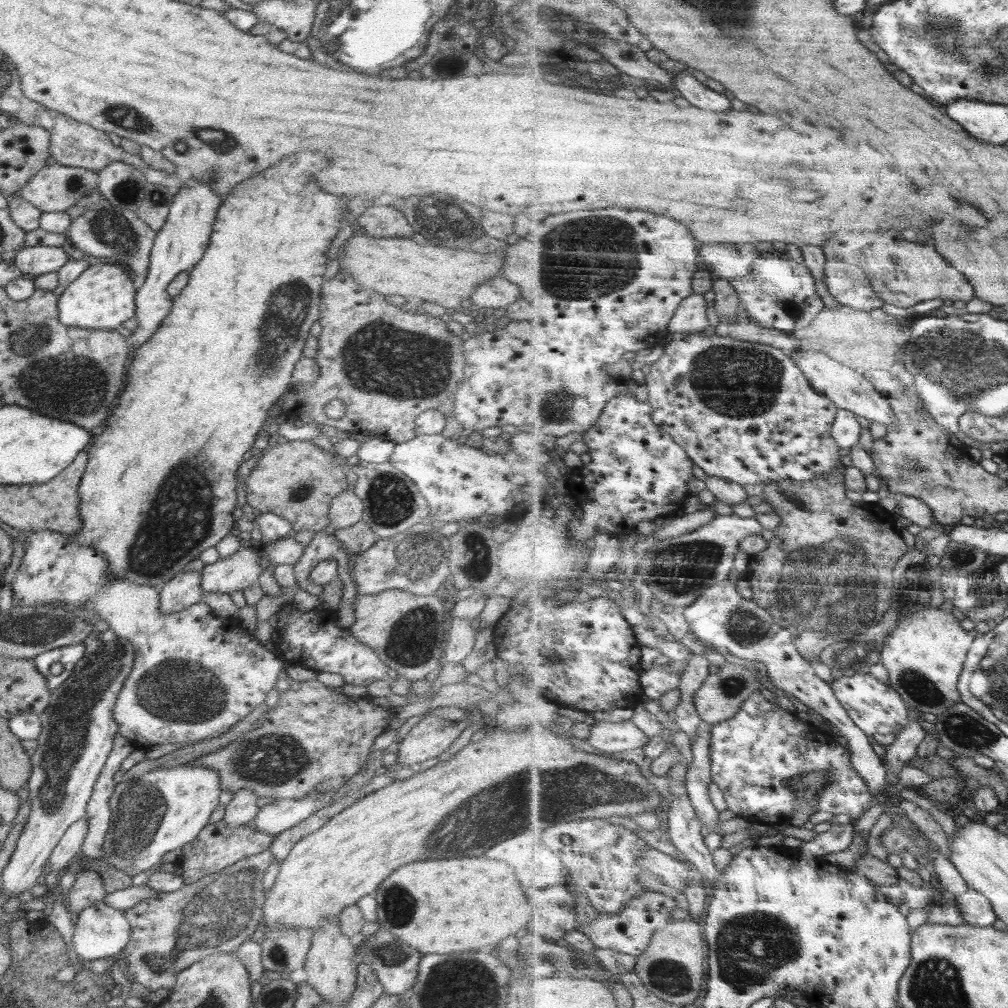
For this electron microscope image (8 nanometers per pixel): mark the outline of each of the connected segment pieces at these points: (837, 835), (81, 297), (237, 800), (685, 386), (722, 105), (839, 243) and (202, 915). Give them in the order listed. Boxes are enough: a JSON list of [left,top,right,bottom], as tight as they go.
[[802,824,854,858],[57,264,135,331],[223,790,258,830],[648,332,846,487],[674,70,732,112],[822,232,977,308],[121,850,274,992]]

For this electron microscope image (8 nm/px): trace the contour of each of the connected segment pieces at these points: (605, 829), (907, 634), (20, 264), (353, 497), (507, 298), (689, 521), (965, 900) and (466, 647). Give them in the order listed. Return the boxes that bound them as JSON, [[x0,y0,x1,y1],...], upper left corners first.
[[544,819,653,913],[881,608,977,716],[13,246,69,277],[330,489,363,530],[470,276,520,311],[654,509,718,542],[956,889,999,927],[443,616,476,664]]

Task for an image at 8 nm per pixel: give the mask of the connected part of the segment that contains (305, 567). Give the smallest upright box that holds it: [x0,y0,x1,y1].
[293,531,350,596]

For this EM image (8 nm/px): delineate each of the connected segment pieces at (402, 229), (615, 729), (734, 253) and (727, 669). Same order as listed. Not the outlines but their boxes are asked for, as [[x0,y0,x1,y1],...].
[[358,206,413,239],[584,721,651,757],[699,243,762,279],[695,663,771,725]]

